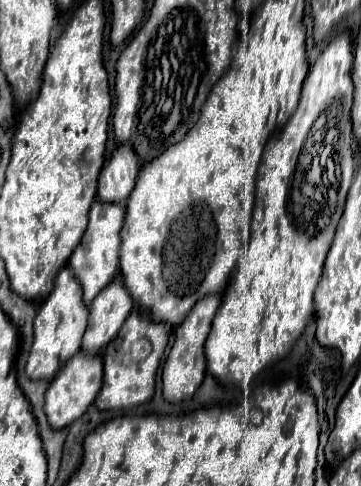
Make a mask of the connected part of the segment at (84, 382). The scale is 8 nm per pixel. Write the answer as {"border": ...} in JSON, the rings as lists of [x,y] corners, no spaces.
{"border":[[[82,351],[76,353],[66,365],[62,365],[62,369],[58,371],[58,375],[54,377],[54,381],[50,383],[50,387],[46,391],[44,409],[46,409],[48,425],[56,431],[72,425],[92,405],[100,387],[102,387],[102,357],[98,357],[98,355],[88,357]]]}

